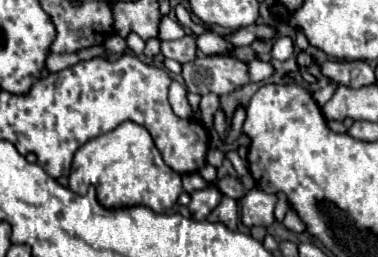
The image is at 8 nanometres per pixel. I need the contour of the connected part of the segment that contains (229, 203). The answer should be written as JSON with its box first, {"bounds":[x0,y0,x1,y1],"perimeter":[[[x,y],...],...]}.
{"bounds":[208,196,238,230],"perimeter":[[[224,196],[222,202],[212,210],[208,220],[210,222],[222,222],[224,226],[236,230],[236,224],[238,224],[238,202]]]}

